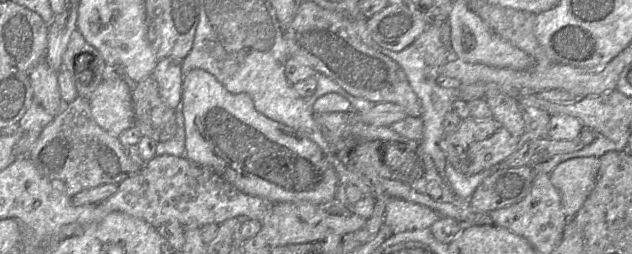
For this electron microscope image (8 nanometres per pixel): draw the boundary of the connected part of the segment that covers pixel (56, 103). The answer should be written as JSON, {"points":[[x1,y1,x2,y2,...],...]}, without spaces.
{"points":[[45,60,39,62,29,73,33,99,48,113,56,115,63,107,57,80,57,72]]}

